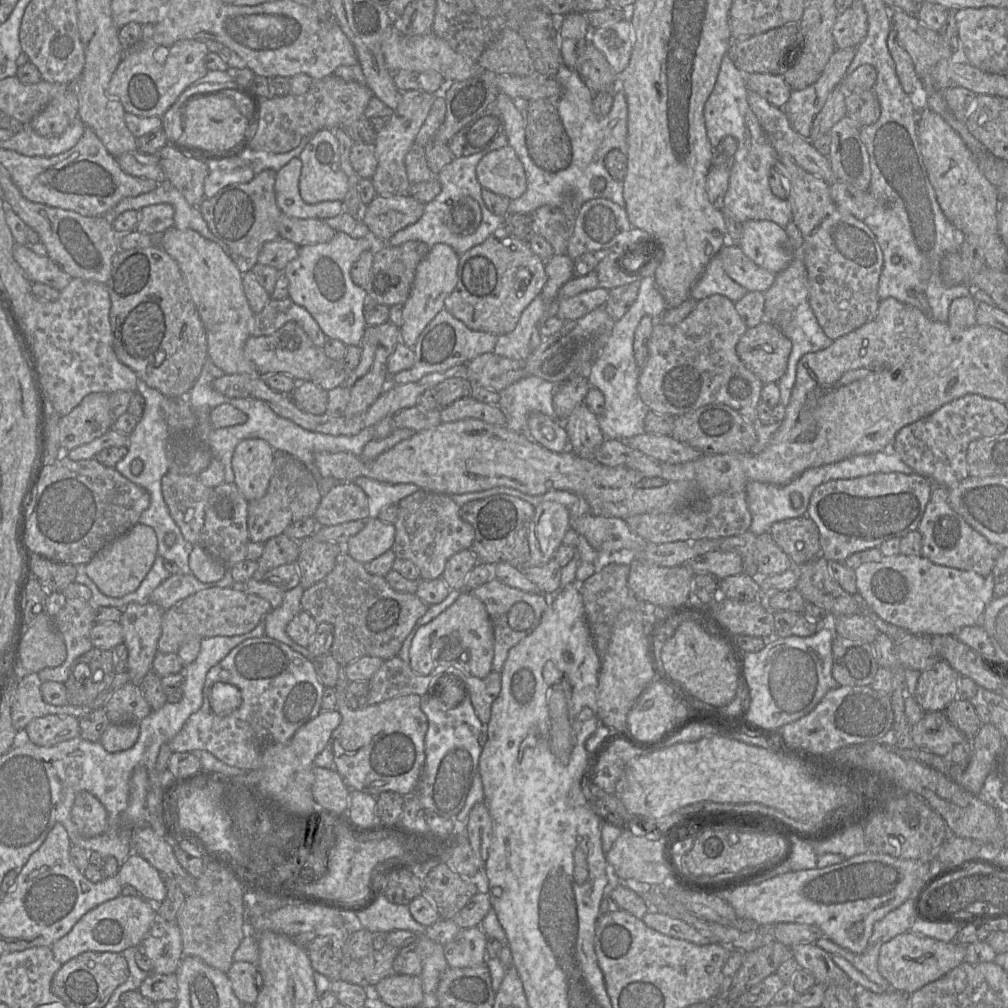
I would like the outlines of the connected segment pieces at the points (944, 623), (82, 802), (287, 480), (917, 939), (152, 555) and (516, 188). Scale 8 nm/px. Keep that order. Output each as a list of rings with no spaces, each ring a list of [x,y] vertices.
[[[897,554],[879,562],[867,562],[855,570],[857,593],[884,621],[917,636],[955,635],[968,626],[982,626],[982,617],[994,598],[995,577],[983,577],[973,571],[963,571],[935,564],[922,556]]]
[[[83,790],[77,793],[71,816],[79,834],[83,837],[95,837],[107,830],[108,813],[90,791]]]
[[[284,451],[274,452],[274,470],[264,496],[248,502],[247,525],[252,542],[265,543],[302,519],[314,517],[321,501],[319,486],[305,465]]]
[[[908,931],[881,946],[878,971],[890,983],[891,989],[911,994],[960,965],[965,961],[965,956],[966,946],[956,940],[944,942],[928,936],[917,936]]]
[[[137,523],[126,533],[104,546],[86,564],[86,573],[103,594],[109,597],[120,598],[139,587],[157,555],[158,541],[154,529]]]
[[[510,145],[485,154],[476,167],[476,175],[482,188],[511,201],[527,189],[524,167]]]

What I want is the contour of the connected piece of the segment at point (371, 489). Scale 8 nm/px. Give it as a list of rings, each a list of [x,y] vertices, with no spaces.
[[[359,477],[354,483],[358,485],[368,497],[369,518],[378,518],[379,513],[385,507],[398,505],[402,499],[420,490],[419,486],[412,483],[390,484],[367,477]]]

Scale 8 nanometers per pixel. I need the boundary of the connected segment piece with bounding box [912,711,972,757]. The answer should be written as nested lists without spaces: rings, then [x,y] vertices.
[[[939,711],[927,712],[917,724],[912,726],[912,738],[919,749],[926,750],[941,757],[948,757],[955,745],[966,741],[966,739],[972,739],[967,738],[947,719],[944,712]]]

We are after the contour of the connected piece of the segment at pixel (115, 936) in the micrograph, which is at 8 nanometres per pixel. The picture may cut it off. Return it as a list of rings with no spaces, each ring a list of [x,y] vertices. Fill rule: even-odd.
[[[120,894],[83,915],[65,936],[52,944],[51,950],[61,964],[87,951],[122,953],[127,948],[141,946],[157,917],[156,905],[141,896]]]

